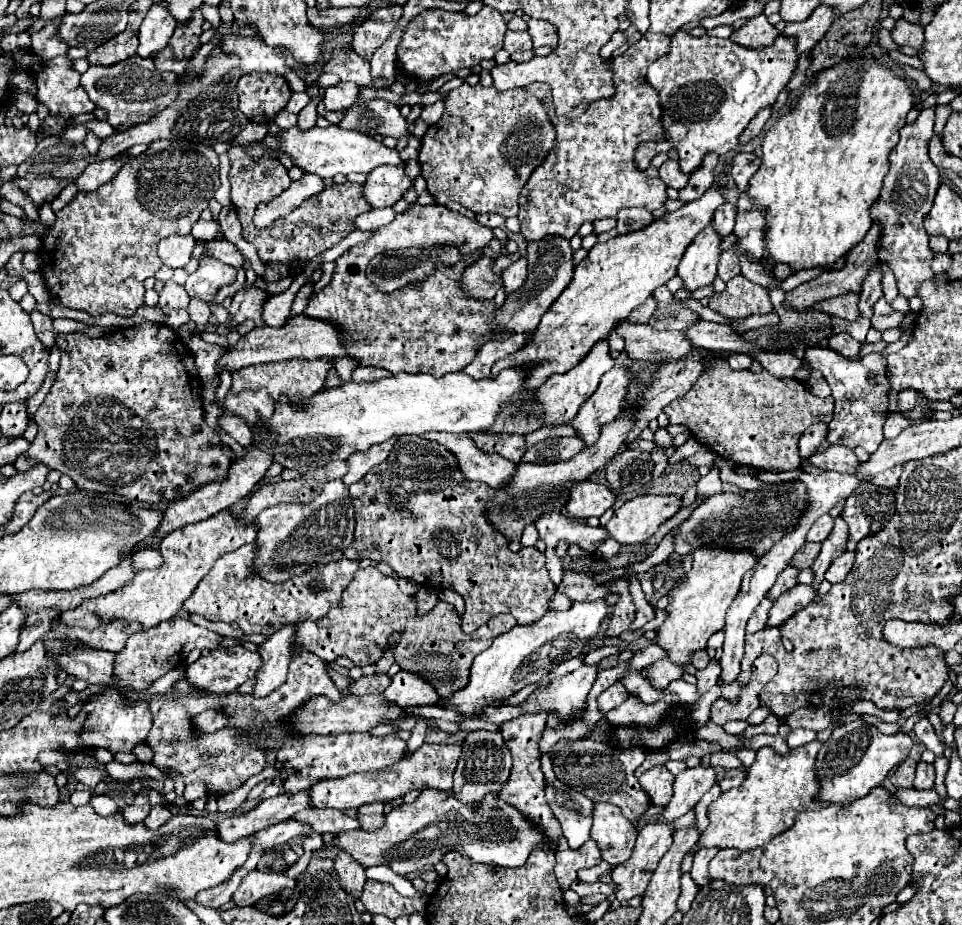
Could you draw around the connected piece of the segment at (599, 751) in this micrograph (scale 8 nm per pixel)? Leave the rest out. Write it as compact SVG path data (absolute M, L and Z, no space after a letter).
M579 740L567 750L561 750L553 758L553 770L555 776L569 784L571 788L577 788L577 792L583 792L593 802L611 802L621 808L623 816L629 822L637 822L649 804L649 794L639 786L637 778L633 776L633 770L645 760L645 750L631 748L631 750L617 750L609 744L601 744L595 740Z

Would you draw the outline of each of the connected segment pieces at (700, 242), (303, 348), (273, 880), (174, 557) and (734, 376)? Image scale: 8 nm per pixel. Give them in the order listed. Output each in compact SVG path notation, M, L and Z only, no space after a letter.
M707 226L687 248L677 268L677 276L683 280L683 288L687 292L713 284L717 276L717 262L721 256L719 242L721 240L713 226Z
M305 314L293 316L285 326L281 328L255 328L249 334L241 336L241 340L229 348L229 352L217 362L219 368L227 370L239 370L249 364L263 364L263 362L279 362L279 360L291 360L291 358L341 358L345 356L345 348L341 344L341 336L337 336L337 328L333 324L325 324L325 320L313 320Z
M253 870L243 878L243 882L239 884L231 900L237 906L253 906L267 896L273 896L283 890L295 890L295 888L299 888L299 882L293 878L287 878L285 874Z
M225 510L199 522L199 524L189 524L179 530L173 530L171 534L167 534L163 538L163 542L159 546L159 552L165 558L161 568L137 572L137 576L133 578L131 584L123 586L117 592L101 594L97 598L85 600L85 604L81 604L73 610L61 612L61 620L65 624L83 626L89 630L97 628L99 616L103 620L125 618L129 622L139 622L139 624L143 624L143 630L157 626L159 622L173 618L181 610L185 598L191 596L191 592L197 588L197 584L203 580L203 576L213 568L217 558L221 558L229 550L241 548L243 544L255 542L255 536L257 536L257 528L253 524L241 528L233 522L233 516Z
M711 360L707 364L705 374L699 376L697 384L681 398L673 400L669 408L663 410L669 416L669 424L683 424L687 426L695 440L715 454L731 460L733 464L753 466L757 470L797 470L801 466L801 456L797 452L797 440L805 428L813 426L815 422L829 422L833 418L833 396L819 398L807 390L807 386L795 378L775 378L769 372L751 372L741 370L735 372L727 366L725 360Z

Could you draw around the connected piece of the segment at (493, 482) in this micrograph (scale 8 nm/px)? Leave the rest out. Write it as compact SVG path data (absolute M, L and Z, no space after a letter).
M429 432L429 440L435 440L449 448L459 462L459 470L469 480L479 480L489 486L505 488L509 482L509 476L515 476L517 464L511 460L505 460L503 456L495 454L483 454L473 444L473 440L467 434L447 434L447 432Z

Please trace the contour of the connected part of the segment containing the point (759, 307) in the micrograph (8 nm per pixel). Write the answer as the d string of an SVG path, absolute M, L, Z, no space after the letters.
M745 276L731 278L721 294L703 298L701 304L727 318L745 318L749 314L773 312L769 292L763 286L749 282Z

